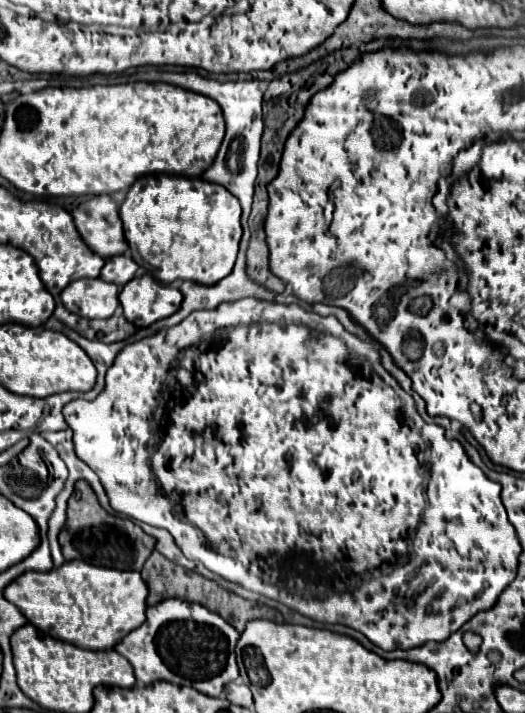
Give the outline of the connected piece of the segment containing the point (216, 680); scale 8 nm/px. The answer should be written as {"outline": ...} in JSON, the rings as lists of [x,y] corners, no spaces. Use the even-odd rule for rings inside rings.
{"outline":[[[167,598],[165,602],[157,602],[157,606],[149,606],[147,620],[129,632],[115,650],[131,662],[135,678],[143,684],[165,680],[177,686],[195,688],[207,696],[219,696],[225,684],[239,676],[233,652],[237,640],[239,632],[219,614],[201,604]]]}

